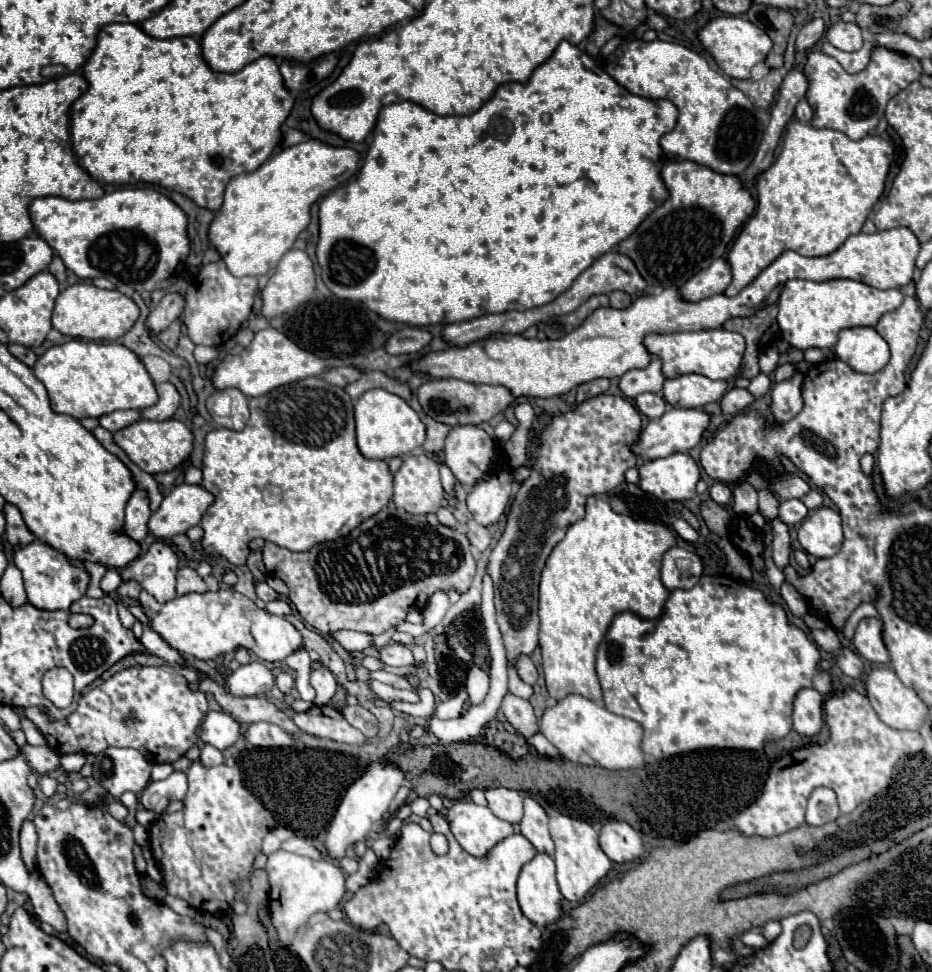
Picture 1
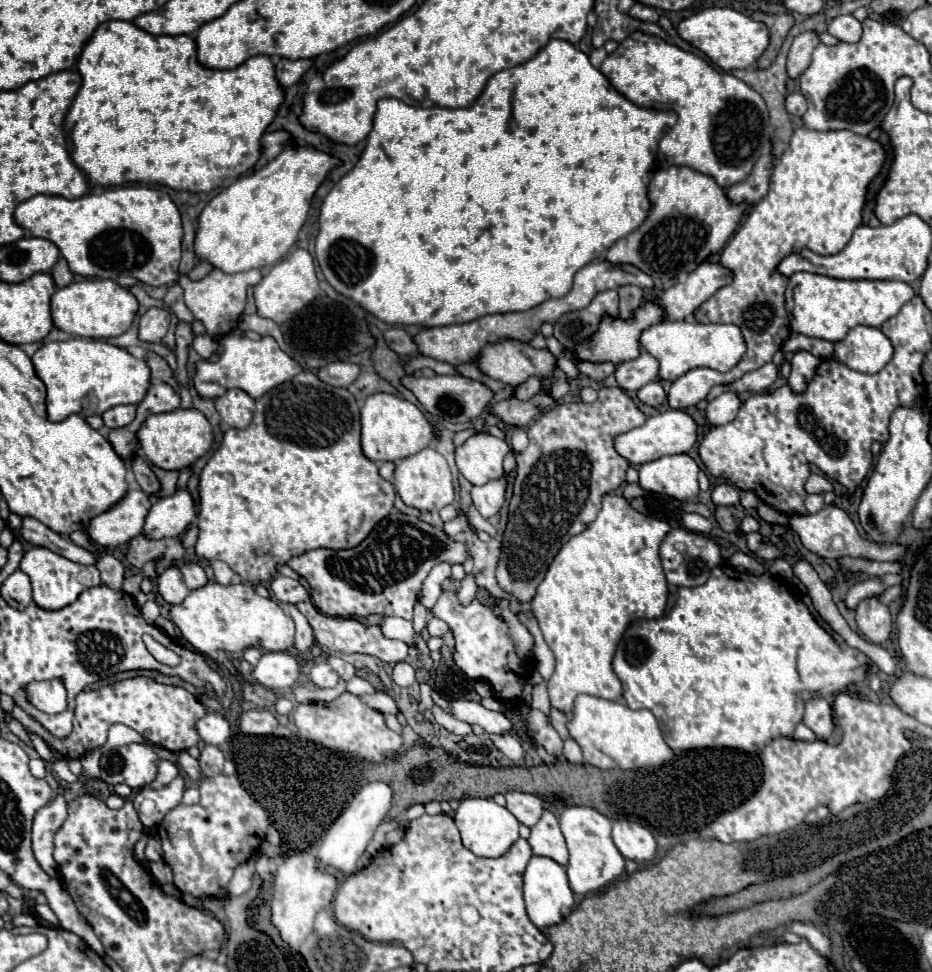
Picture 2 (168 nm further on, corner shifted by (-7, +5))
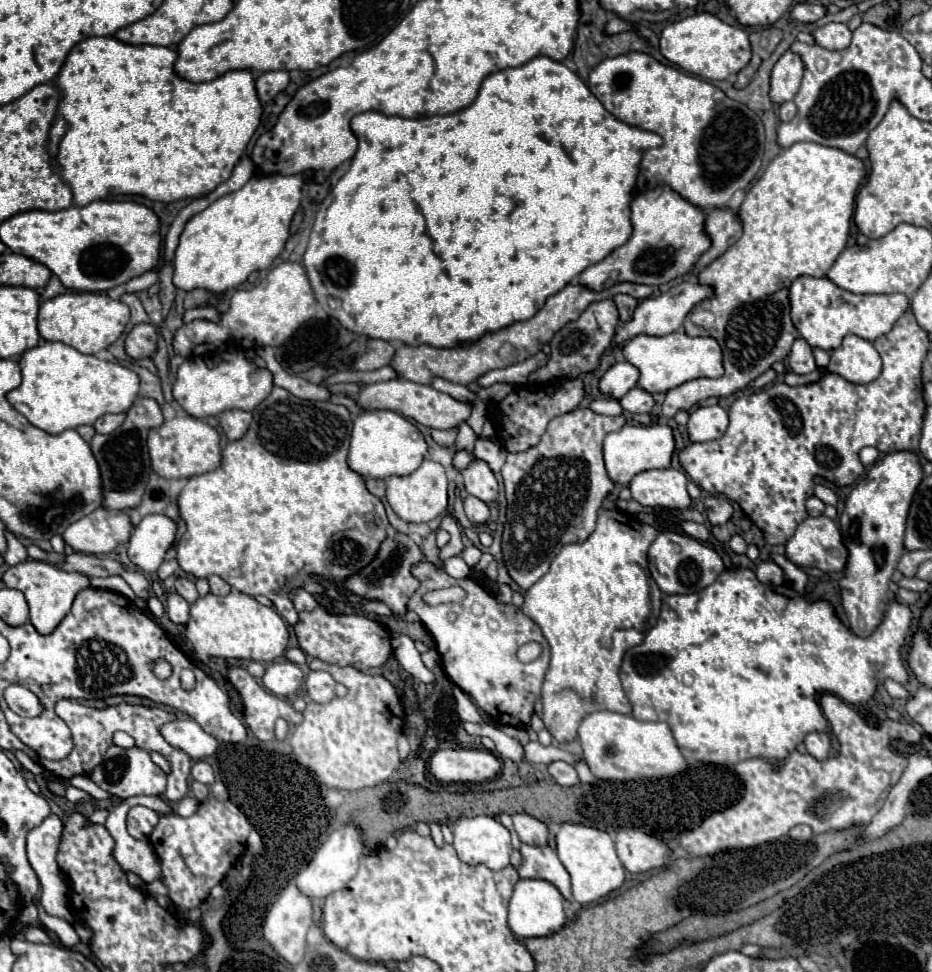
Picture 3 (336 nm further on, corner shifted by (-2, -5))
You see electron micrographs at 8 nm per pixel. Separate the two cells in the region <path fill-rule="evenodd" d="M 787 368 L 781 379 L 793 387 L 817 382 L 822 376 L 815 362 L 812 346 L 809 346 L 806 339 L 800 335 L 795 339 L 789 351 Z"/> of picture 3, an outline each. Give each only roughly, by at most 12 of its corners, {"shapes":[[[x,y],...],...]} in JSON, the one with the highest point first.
{"shapes":[[[798,335],[789,351],[788,370],[804,375],[817,367],[812,346]],[[817,367],[809,374],[800,375],[787,370],[781,377],[789,386],[803,386],[821,378]]]}

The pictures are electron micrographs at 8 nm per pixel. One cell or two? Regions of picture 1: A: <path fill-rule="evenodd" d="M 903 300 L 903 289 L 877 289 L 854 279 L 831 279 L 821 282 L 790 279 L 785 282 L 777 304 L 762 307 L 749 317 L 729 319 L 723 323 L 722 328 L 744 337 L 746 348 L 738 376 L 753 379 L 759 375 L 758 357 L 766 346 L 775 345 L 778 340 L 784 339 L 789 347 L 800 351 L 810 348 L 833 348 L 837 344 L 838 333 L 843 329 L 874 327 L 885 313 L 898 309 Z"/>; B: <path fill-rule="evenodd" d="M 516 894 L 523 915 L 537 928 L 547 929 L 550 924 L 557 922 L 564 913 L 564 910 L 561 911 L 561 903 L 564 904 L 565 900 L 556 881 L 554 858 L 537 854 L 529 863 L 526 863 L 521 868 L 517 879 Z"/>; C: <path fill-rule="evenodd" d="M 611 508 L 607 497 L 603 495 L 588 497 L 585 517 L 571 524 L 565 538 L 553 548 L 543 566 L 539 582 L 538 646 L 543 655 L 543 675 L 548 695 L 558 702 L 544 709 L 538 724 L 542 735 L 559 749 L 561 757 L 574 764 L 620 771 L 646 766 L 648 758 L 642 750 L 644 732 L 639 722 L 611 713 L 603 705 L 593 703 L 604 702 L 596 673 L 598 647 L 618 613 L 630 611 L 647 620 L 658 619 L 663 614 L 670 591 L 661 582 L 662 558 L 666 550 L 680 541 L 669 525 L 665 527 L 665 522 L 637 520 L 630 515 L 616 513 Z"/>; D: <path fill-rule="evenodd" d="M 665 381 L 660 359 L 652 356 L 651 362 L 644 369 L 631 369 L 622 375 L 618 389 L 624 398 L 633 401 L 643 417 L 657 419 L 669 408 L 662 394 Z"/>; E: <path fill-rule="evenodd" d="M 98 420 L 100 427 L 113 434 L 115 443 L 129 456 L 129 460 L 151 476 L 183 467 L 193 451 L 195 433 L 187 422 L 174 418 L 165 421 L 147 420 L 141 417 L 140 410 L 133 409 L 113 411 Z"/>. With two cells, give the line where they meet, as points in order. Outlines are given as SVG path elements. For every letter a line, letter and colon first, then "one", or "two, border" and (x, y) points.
A: two, border (777, 304), (775, 318), (782, 338)
B: one
C: two, border (558, 701), (574, 693), (585, 696), (592, 701)
D: two, border (661, 392), (641, 392), (632, 400)
E: two, border (142, 418), (118, 429), (113, 434)

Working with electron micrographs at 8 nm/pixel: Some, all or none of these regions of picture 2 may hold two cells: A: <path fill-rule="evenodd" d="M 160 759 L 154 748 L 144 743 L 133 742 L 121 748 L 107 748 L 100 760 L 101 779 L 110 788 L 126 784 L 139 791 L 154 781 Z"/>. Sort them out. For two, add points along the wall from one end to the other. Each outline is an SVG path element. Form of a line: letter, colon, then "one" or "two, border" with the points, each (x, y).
A: one

